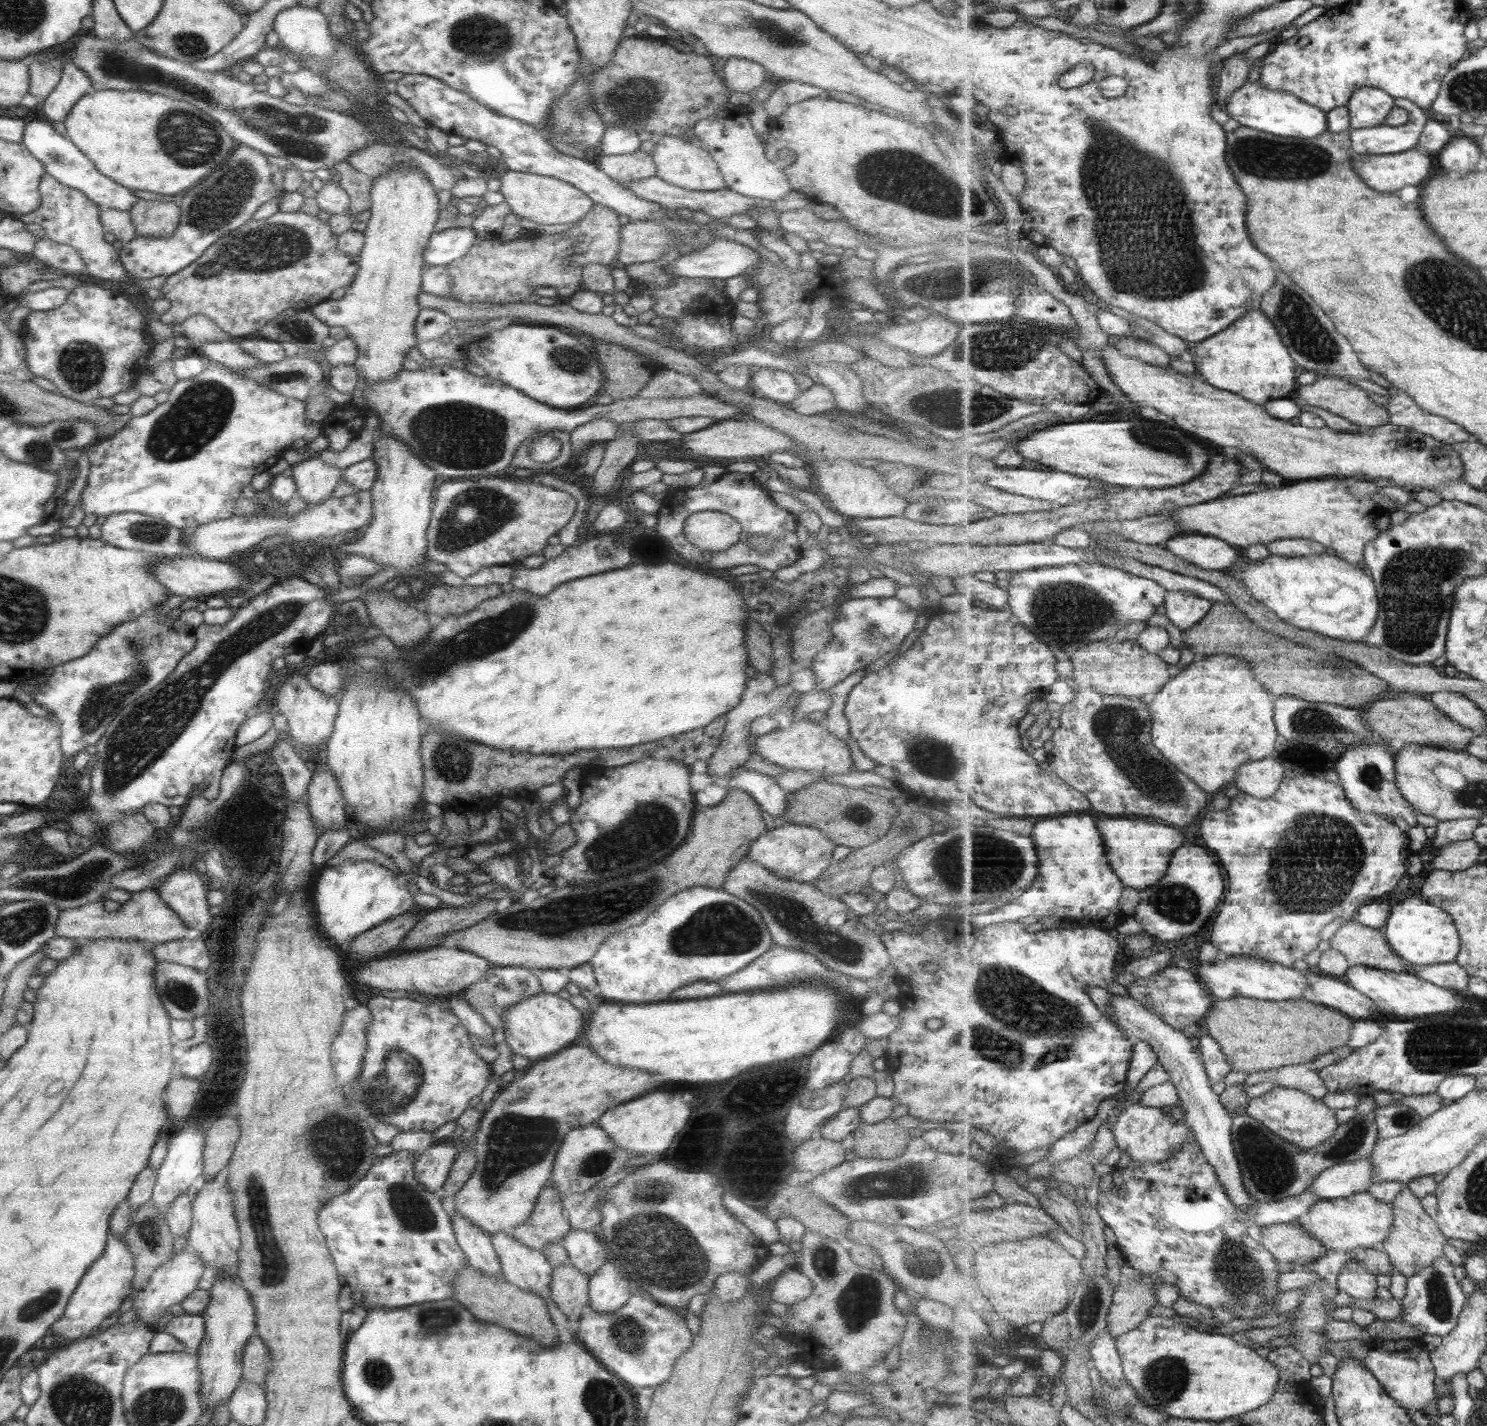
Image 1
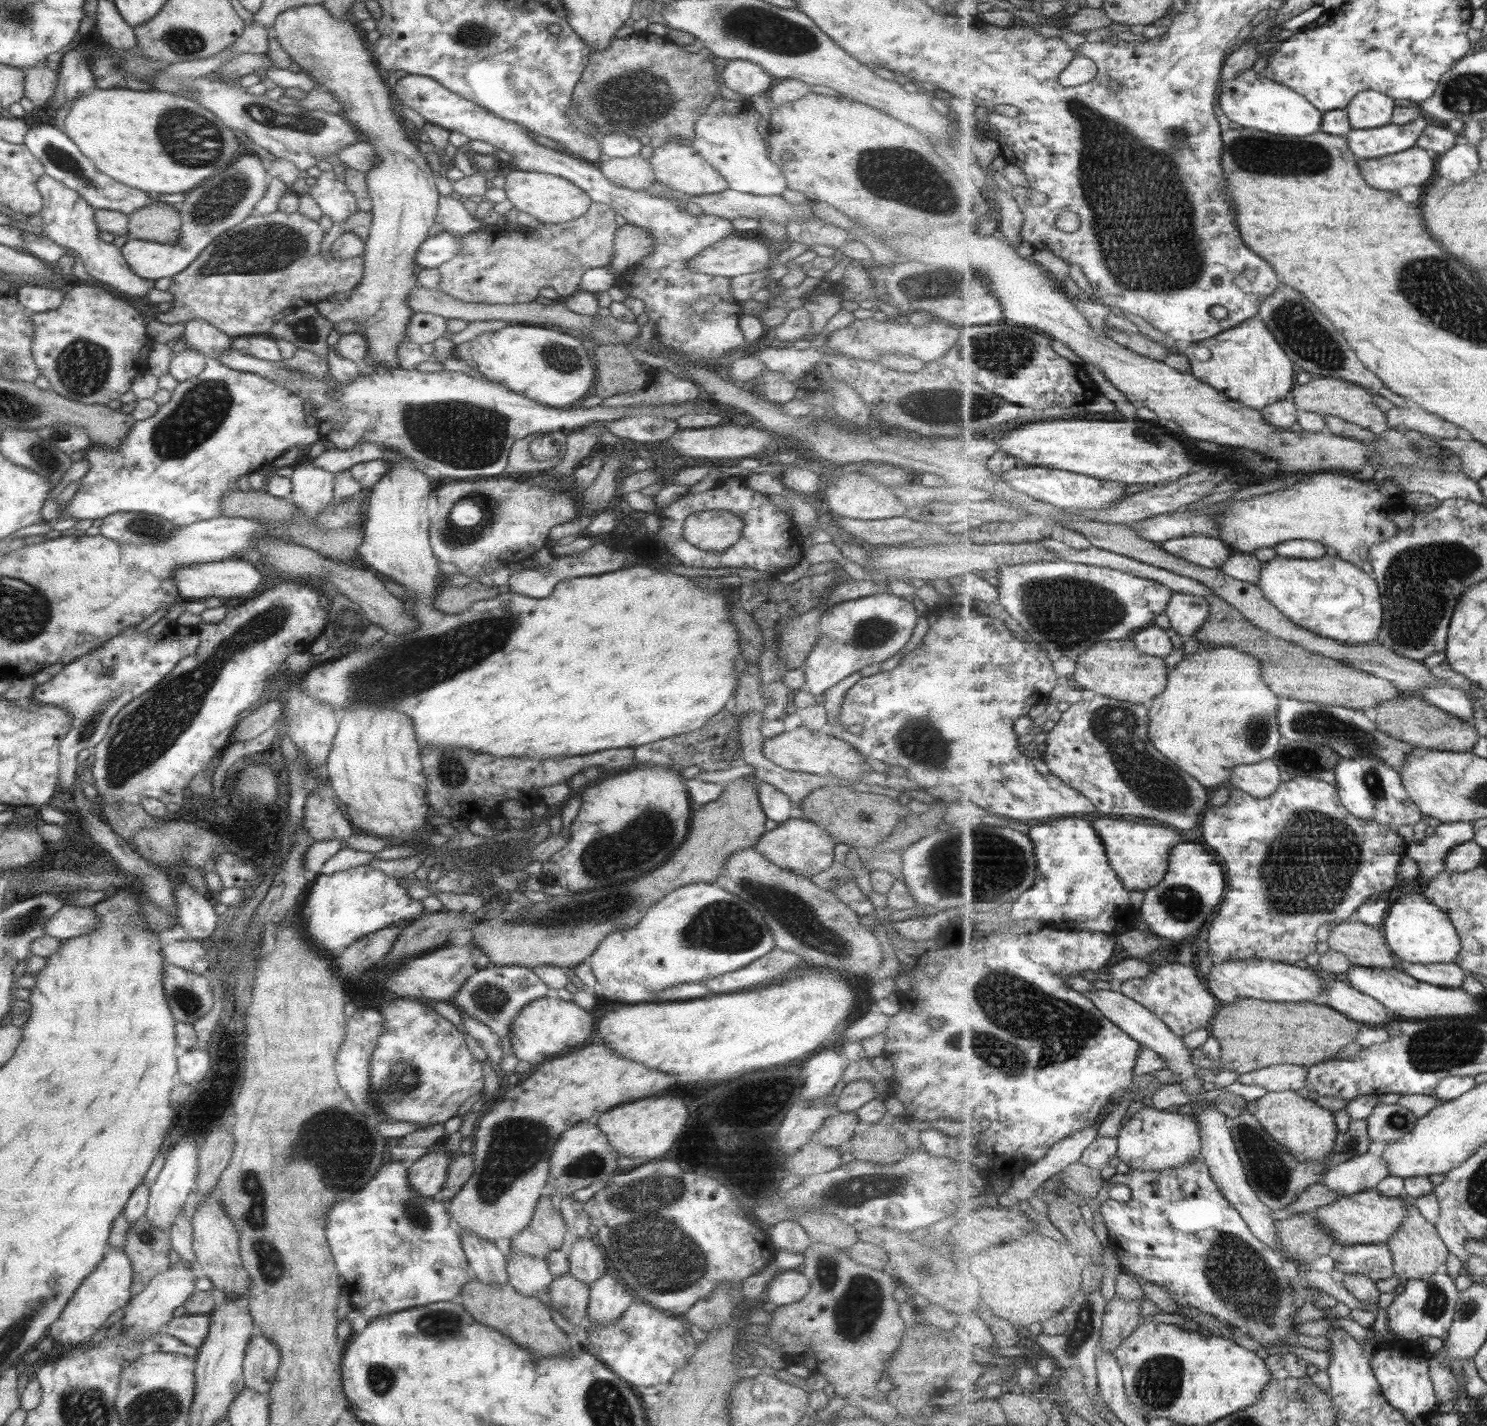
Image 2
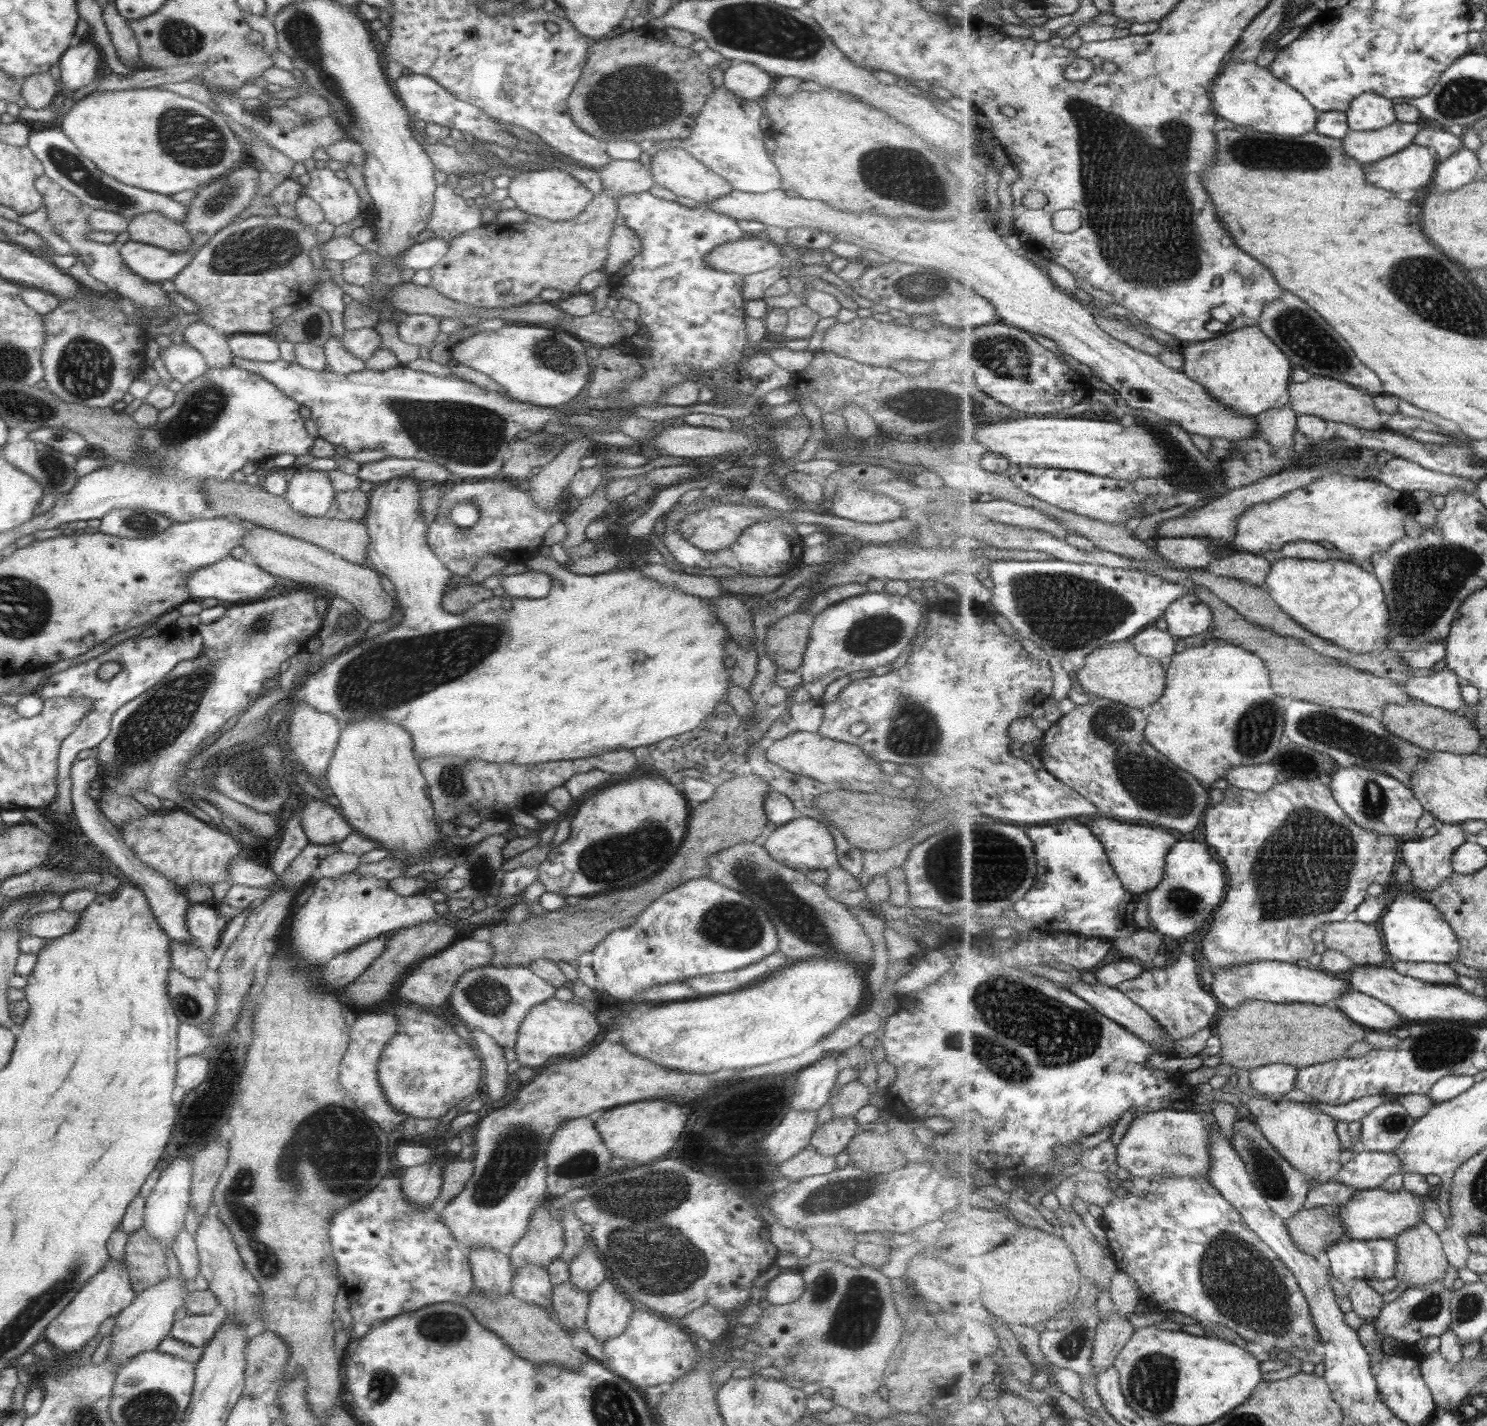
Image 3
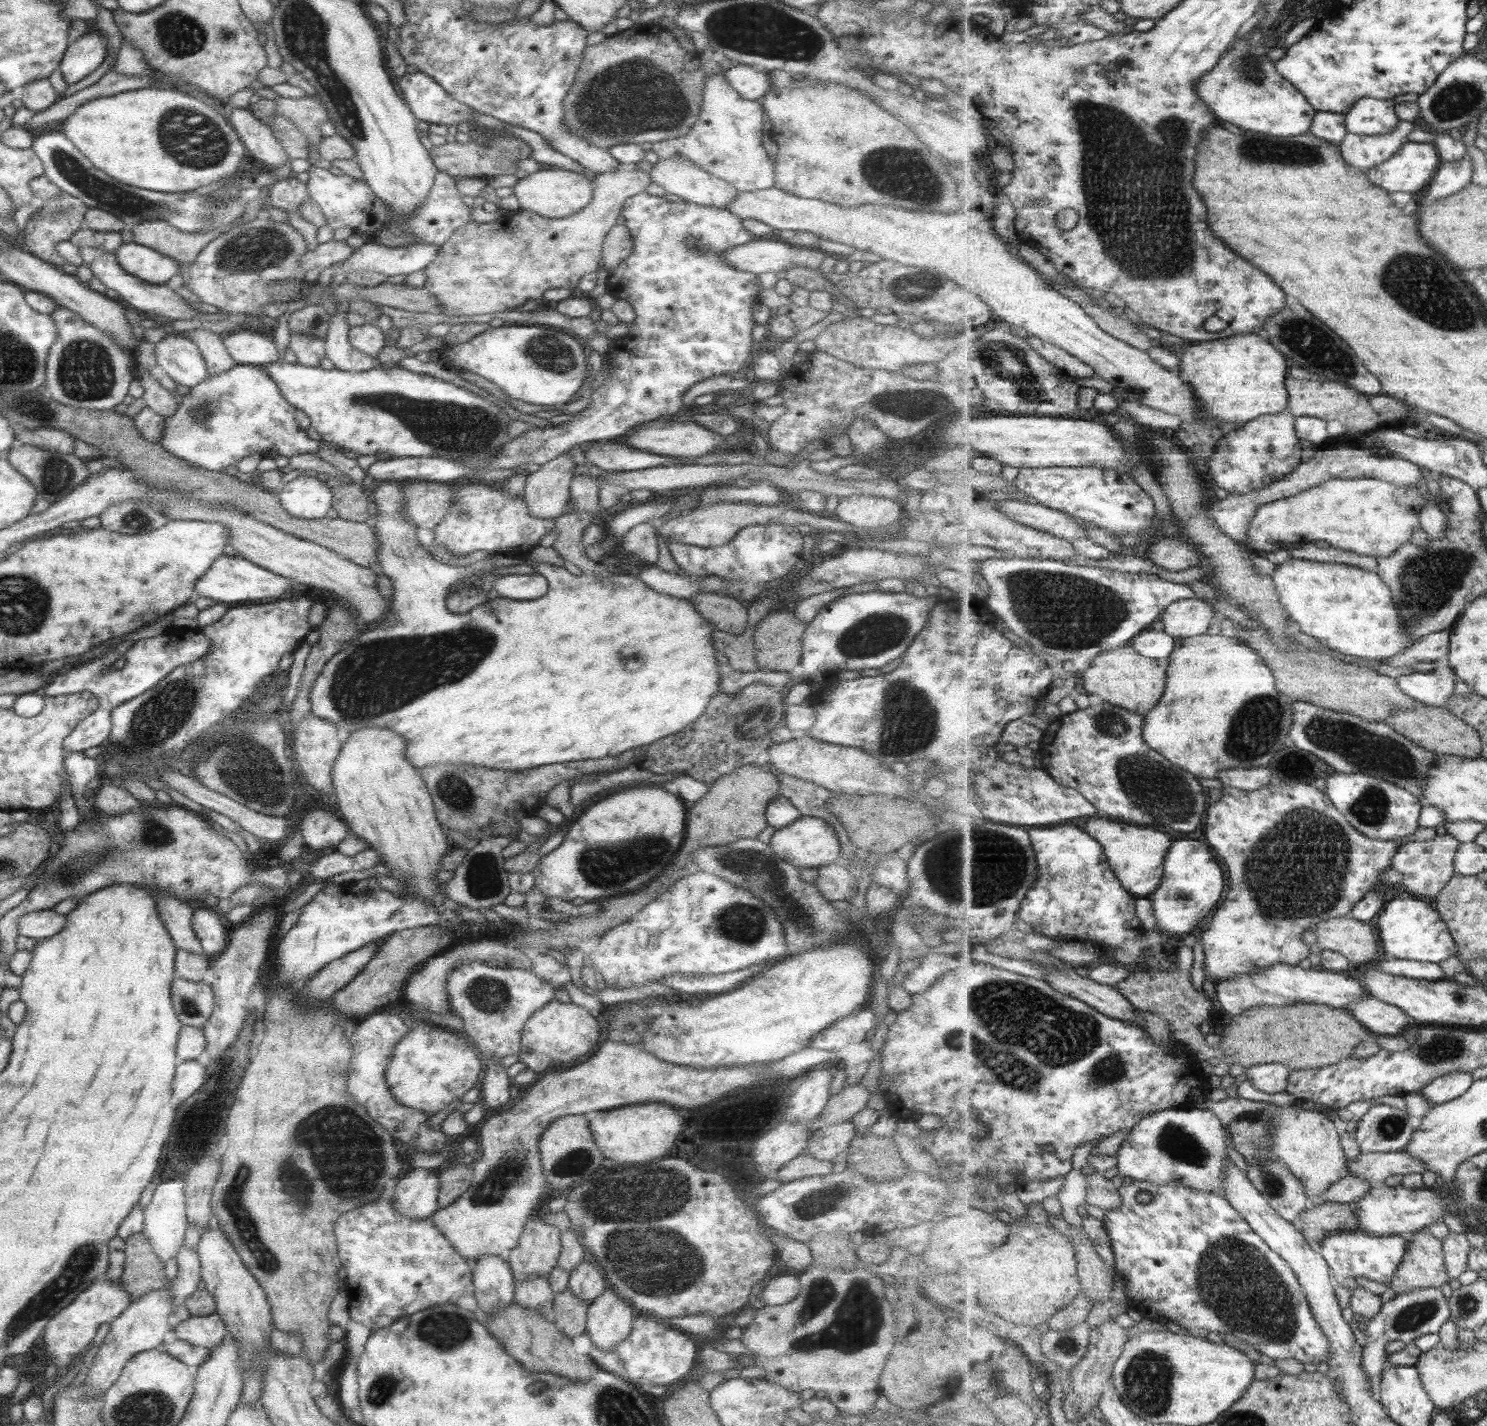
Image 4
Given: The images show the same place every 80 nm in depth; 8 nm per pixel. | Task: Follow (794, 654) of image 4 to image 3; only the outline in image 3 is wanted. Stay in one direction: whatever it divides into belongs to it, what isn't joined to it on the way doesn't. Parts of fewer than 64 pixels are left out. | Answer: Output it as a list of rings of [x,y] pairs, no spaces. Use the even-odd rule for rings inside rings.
[[[797,611],[780,616],[765,629],[763,650],[781,671],[794,671],[800,664],[813,616]]]

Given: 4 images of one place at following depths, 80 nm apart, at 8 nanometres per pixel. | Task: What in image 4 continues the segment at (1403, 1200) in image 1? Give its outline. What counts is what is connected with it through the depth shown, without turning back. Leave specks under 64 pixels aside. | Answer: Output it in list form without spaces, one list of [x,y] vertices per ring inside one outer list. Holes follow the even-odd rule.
[[[1427,1229],[1405,1237],[1408,1240],[1406,1258],[1402,1260],[1390,1284],[1395,1296],[1419,1289],[1441,1289],[1443,1284],[1449,1283],[1443,1241],[1431,1235]]]

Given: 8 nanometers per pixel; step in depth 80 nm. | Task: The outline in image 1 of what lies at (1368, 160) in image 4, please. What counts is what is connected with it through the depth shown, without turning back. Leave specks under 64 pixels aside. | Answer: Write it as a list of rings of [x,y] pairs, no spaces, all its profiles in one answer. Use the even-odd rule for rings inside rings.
[[[1395,98],[1395,106],[1409,112],[1409,122],[1400,127],[1379,125],[1350,130],[1352,150],[1357,154],[1399,154],[1419,147],[1425,125],[1430,121],[1421,108],[1407,98]]]

